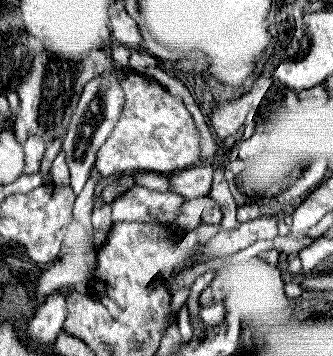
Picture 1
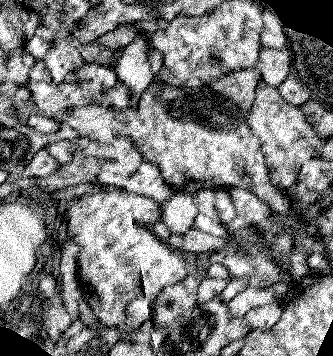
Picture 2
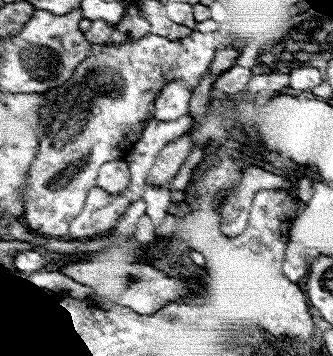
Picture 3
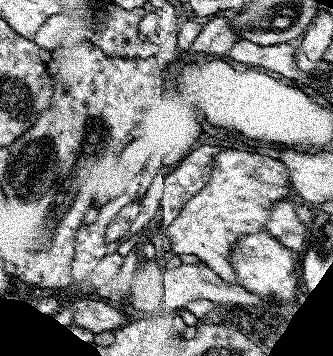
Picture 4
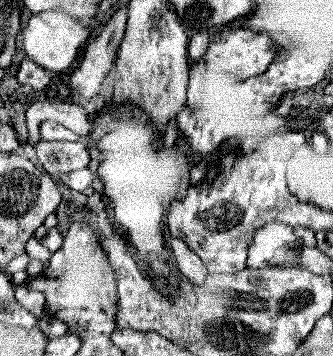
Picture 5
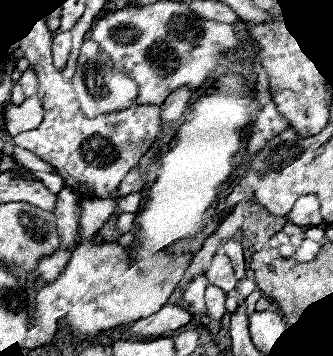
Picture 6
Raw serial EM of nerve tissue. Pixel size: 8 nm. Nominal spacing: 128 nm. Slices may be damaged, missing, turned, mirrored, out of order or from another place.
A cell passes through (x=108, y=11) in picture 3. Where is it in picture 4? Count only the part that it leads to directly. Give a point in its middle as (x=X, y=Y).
(x=52, y=31)

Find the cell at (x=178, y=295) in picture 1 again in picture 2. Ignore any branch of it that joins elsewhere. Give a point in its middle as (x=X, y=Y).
(x=36, y=48)

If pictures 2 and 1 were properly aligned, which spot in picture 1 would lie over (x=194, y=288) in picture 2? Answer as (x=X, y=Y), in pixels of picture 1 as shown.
(x=75, y=153)

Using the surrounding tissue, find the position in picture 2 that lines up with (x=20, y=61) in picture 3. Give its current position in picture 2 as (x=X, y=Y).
(x=229, y=43)

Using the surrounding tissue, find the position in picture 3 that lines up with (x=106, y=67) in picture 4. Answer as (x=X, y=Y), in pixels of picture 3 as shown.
(x=133, y=39)

